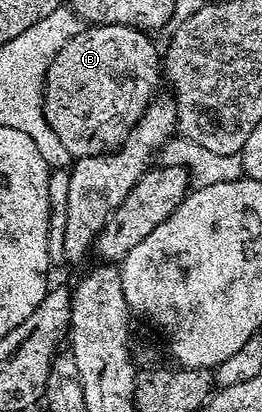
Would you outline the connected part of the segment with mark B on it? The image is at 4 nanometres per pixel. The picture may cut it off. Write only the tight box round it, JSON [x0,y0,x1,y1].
[44,25,162,156]

